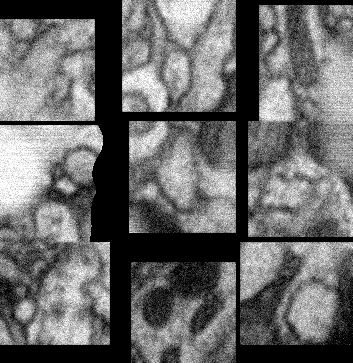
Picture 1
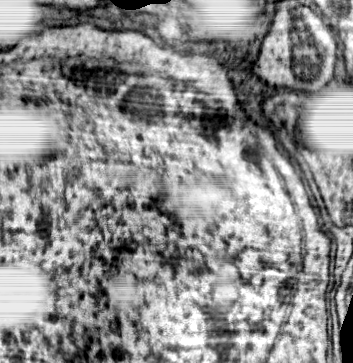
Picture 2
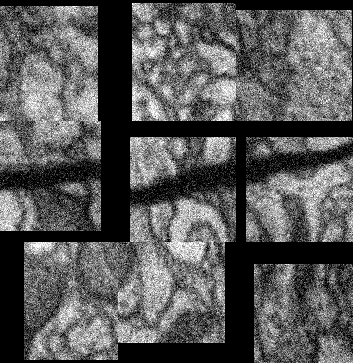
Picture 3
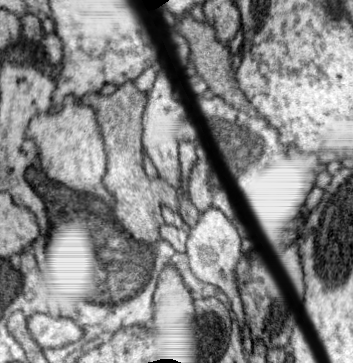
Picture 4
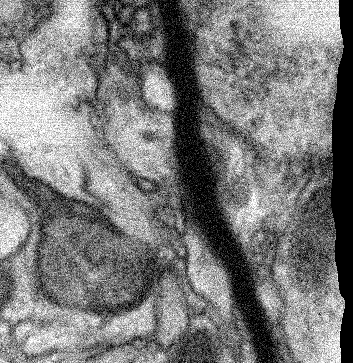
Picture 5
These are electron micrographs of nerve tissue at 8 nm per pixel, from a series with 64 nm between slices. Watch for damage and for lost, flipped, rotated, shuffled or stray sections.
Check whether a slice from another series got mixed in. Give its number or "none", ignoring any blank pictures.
2

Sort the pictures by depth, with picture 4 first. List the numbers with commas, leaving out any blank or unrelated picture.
4, 5, 1, 3

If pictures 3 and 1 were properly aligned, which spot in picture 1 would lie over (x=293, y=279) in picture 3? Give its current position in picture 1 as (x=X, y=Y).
(x=308, y=35)

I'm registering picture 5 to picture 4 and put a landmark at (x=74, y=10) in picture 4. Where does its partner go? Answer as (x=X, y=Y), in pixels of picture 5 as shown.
(x=37, y=51)

